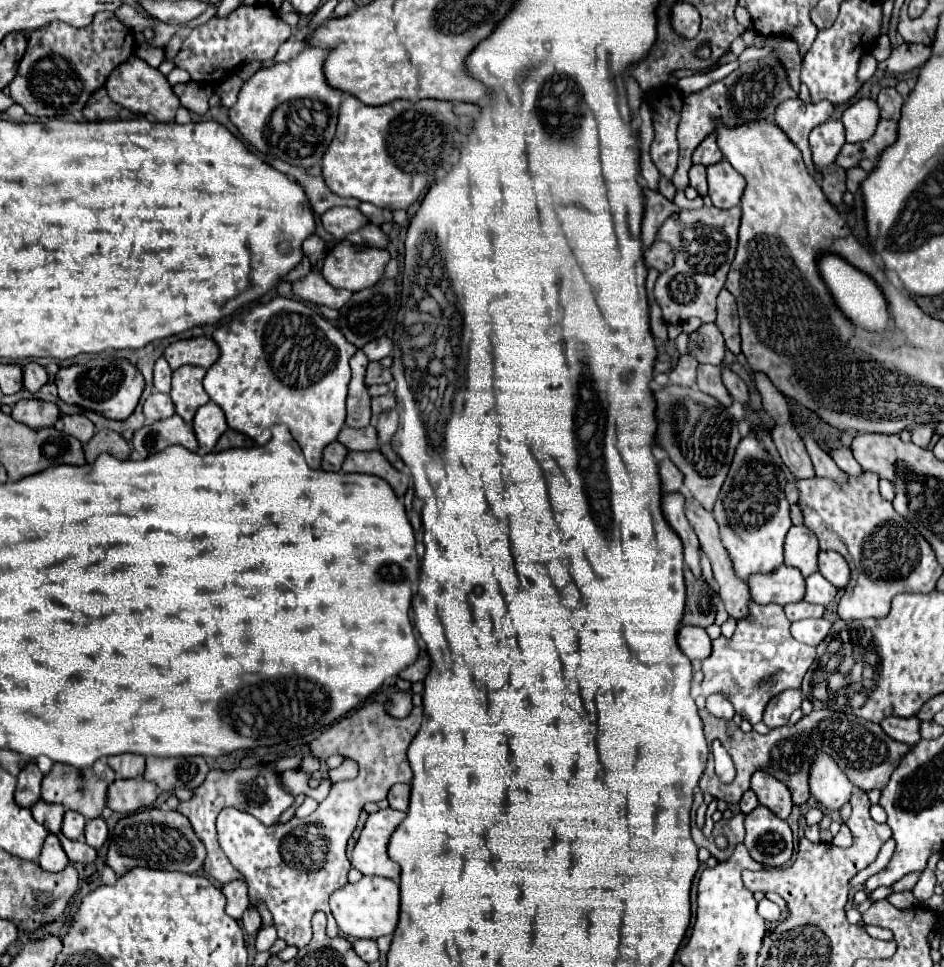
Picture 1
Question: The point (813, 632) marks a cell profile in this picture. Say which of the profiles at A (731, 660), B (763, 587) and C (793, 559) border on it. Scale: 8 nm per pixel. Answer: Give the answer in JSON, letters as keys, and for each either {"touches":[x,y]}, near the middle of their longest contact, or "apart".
{"A":{"touches":[799,640]},"B":"apart","C":"apart"}

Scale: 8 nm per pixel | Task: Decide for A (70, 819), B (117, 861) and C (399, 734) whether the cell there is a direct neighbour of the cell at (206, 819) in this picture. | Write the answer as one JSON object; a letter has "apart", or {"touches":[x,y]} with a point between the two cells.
{"A":"apart","B":{"touches":[194,834]},"C":{"touches":[217,834]}}

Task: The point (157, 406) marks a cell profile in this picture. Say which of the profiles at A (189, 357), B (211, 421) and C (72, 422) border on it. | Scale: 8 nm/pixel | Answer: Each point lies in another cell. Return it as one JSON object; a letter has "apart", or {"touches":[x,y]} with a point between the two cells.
{"A":"apart","B":"apart","C":"apart"}

